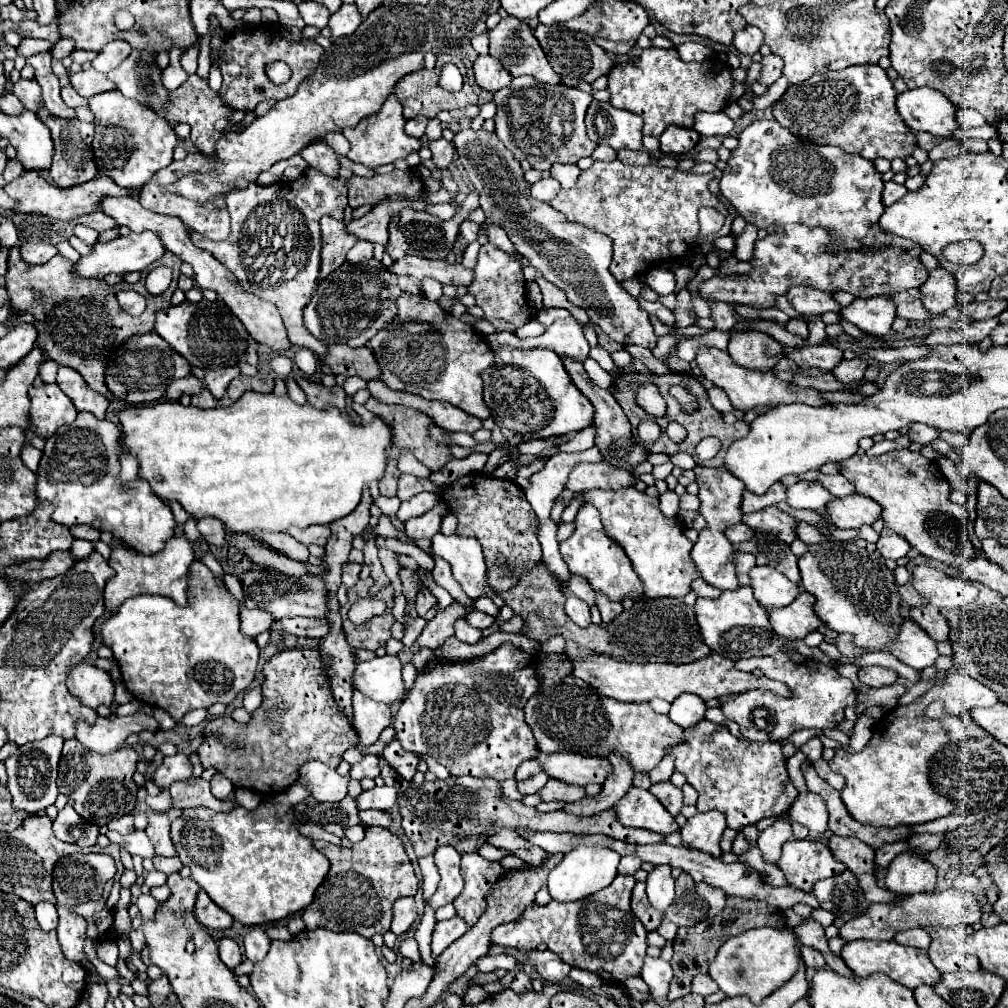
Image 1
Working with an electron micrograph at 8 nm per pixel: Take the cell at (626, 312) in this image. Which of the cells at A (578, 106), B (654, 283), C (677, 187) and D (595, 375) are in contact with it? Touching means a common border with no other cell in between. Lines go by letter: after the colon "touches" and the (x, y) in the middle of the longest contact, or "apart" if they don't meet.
A: touches (505, 146)
B: apart
C: touches (593, 230)
D: apart

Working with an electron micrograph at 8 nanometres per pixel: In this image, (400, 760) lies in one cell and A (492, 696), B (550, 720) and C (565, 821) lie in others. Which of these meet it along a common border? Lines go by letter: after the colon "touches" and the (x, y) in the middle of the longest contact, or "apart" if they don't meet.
A: touches (404, 748)
B: apart
C: touches (394, 770)

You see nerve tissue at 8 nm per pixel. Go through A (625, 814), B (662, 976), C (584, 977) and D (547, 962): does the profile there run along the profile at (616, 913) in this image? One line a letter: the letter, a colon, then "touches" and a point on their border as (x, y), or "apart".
A: apart
B: touches (641, 965)
C: touches (589, 971)
D: touches (559, 957)

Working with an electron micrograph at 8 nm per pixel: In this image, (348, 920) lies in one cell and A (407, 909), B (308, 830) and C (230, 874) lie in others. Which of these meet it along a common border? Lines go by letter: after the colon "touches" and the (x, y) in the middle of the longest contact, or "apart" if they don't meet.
A: touches (392, 908)
B: touches (327, 841)
C: touches (326, 874)

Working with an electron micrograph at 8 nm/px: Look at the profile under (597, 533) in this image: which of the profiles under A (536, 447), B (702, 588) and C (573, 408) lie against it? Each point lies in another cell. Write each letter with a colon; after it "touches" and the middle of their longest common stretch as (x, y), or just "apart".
A: apart
B: apart
C: apart

